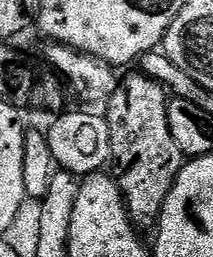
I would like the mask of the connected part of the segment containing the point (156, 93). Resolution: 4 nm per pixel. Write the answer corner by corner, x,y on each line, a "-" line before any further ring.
135,73
136,75
128,75
119,80
116,92
106,100
106,118
110,125
110,145
112,146
112,157
110,160
111,166
116,166
114,170
114,178
118,189
122,193
124,198
124,204
128,210
129,217
132,218
132,222
136,224
137,228
141,232
151,232
155,228
156,224
160,221
160,214
162,213
162,205
166,205
166,197
170,193
170,189
174,185
174,181
178,177
178,173
184,168
186,162
186,156
182,153
182,149
178,149
178,141
174,141
174,133
170,133
170,121
168,120
168,105
170,102
169,92
158,81
154,81
151,77
143,73

